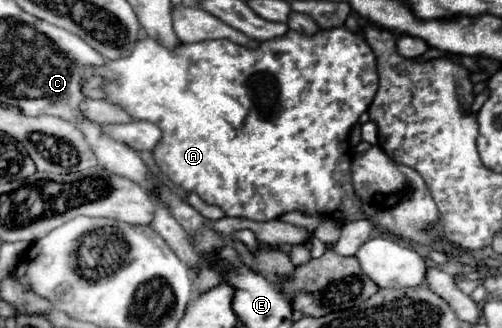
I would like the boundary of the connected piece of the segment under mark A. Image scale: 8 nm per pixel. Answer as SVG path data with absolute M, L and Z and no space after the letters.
M333 28L333 30L319 30L315 36L305 36L299 32L289 30L283 38L267 40L259 48L243 48L239 44L233 44L229 40L207 40L201 44L183 44L175 50L167 50L161 44L157 44L153 38L143 38L135 44L131 56L107 62L101 68L93 70L97 76L105 78L103 90L107 94L107 100L113 104L123 106L135 120L147 120L155 122L163 130L161 144L153 150L155 162L159 170L175 184L181 186L185 192L197 192L203 202L219 206L225 216L235 218L247 218L255 222L269 222L277 220L279 216L287 212L303 212L303 214L323 214L333 216L335 212L343 214L345 222L353 220L367 220L367 214L363 212L361 198L357 196L353 182L351 182L351 146L349 146L349 132L357 124L359 116L369 108L375 92L377 92L377 66L375 66L375 54L369 48L369 44L355 32L347 28Z

